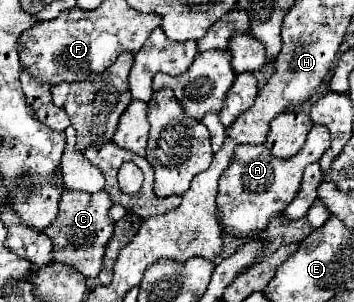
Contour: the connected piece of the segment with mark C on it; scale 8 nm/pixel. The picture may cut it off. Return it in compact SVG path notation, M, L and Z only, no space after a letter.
M64 189L56 221L44 229L44 233L54 243L54 251L52 251L54 261L74 267L84 277L96 277L102 269L106 243L114 235L114 221L108 217L110 207L112 207L112 199L110 199L110 193L106 193L104 189L98 193Z

